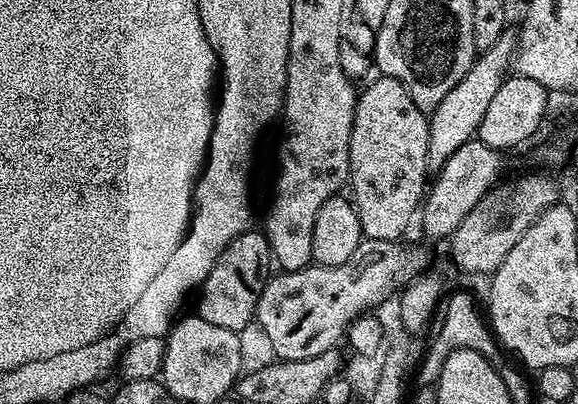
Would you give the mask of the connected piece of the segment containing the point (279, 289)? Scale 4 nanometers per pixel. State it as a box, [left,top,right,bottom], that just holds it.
[255,240,427,361]

